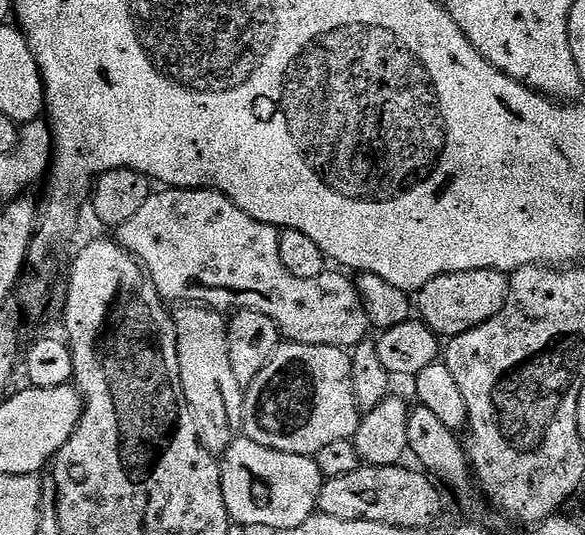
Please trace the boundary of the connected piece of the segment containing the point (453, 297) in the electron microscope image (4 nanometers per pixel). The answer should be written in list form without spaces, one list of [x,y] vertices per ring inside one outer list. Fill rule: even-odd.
[[[497,268],[442,274],[426,282],[426,286],[415,293],[415,311],[422,323],[441,338],[451,338],[466,330],[474,330],[474,326],[490,322],[490,318],[494,318],[494,314],[506,306],[506,298],[510,294],[508,277],[509,273],[500,272]]]

